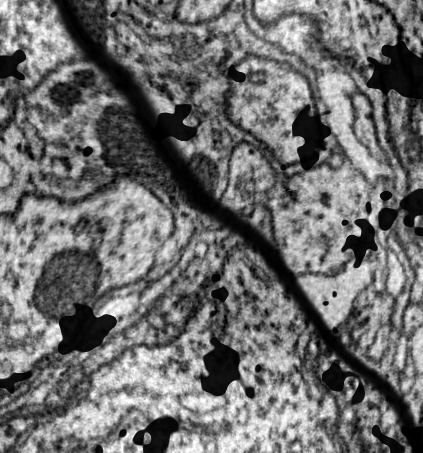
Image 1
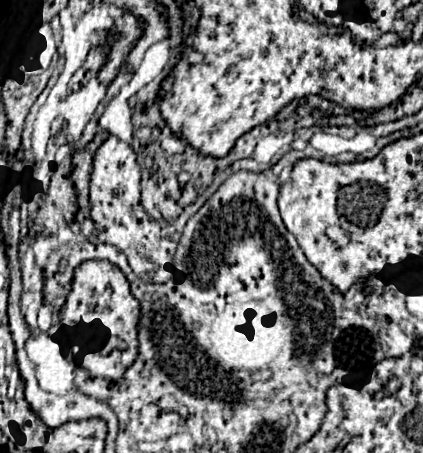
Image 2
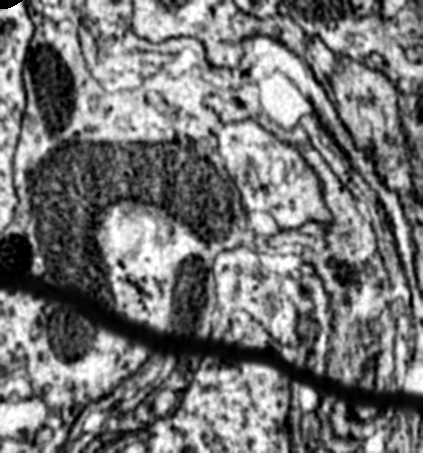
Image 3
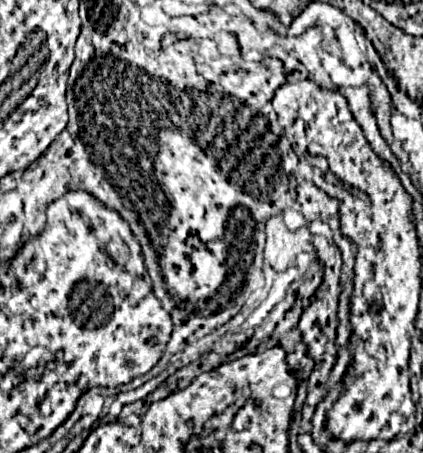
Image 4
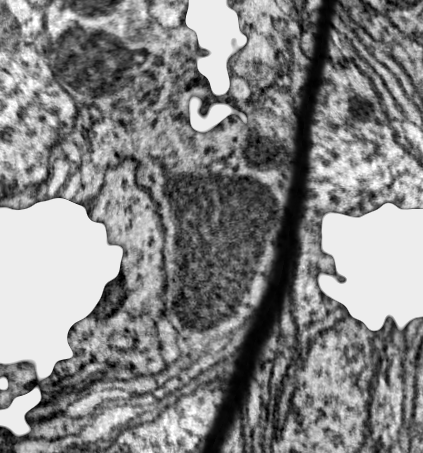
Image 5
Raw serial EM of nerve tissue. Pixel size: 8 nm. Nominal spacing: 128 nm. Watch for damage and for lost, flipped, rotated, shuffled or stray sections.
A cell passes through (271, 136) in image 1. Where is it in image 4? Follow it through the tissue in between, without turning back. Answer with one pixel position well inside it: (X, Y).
(375, 210)

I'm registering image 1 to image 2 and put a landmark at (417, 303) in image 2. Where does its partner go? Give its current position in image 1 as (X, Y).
(4, 154)

